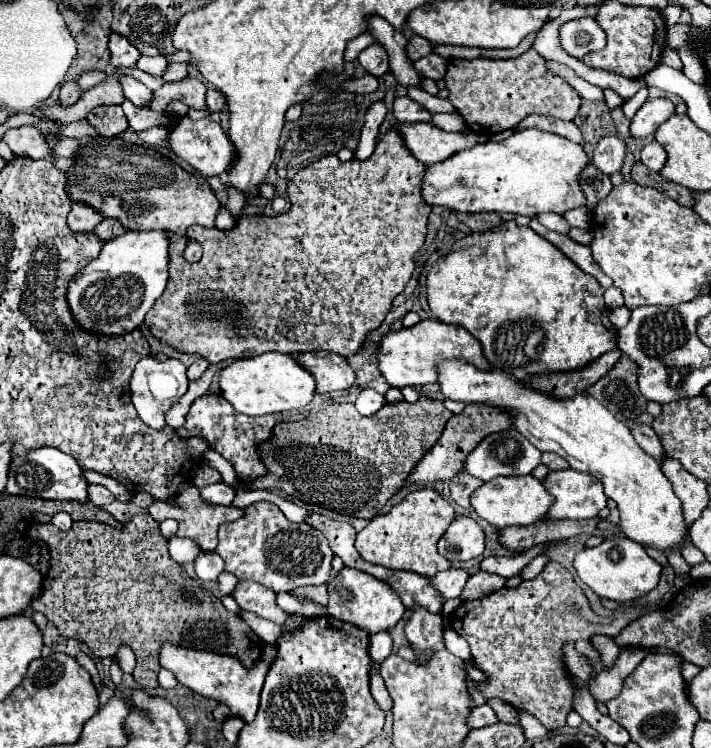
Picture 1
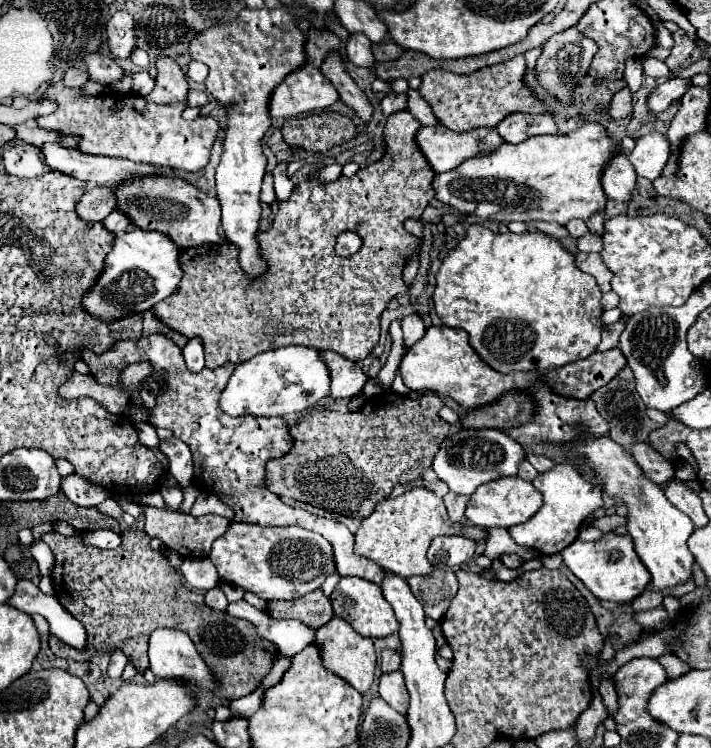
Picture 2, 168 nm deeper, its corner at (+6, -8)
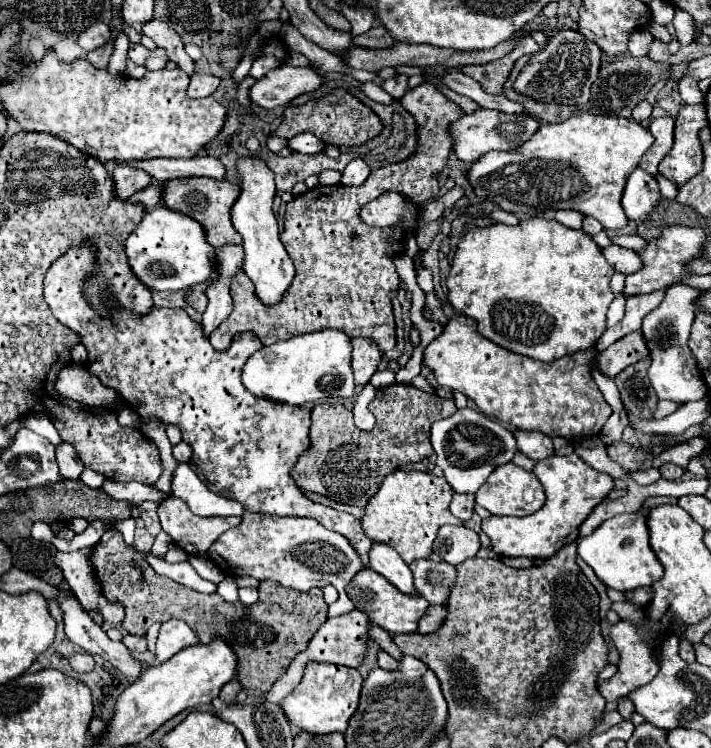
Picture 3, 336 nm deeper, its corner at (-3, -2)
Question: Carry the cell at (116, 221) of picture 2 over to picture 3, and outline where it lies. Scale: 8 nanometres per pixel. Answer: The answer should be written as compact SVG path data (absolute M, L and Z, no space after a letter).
M155 182L151 186L147 186L145 190L139 190L137 194L133 194L129 198L129 202L141 202L145 206L145 210L153 210L159 202L161 202L161 196L163 196L163 184L161 182Z

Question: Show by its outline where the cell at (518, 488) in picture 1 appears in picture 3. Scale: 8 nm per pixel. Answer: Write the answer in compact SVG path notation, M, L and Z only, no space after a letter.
M507 462L507 464L501 464L497 470L491 472L491 476L479 488L475 498L477 498L477 504L487 508L491 514L497 514L497 516L529 516L543 506L545 492L543 492L543 486L533 472L527 472L519 466L515 466L513 462Z

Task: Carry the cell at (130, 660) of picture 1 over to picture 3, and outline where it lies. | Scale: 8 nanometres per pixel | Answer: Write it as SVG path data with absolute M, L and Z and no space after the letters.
M127 634L121 638L121 642L131 650L131 652L145 652L147 650L147 636L133 636L133 634Z

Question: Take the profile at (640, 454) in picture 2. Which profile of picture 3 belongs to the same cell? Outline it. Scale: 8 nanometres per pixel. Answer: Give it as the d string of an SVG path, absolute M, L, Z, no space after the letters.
M663 464L661 466L661 476L667 480L679 480L685 474L685 468L677 466L677 464Z

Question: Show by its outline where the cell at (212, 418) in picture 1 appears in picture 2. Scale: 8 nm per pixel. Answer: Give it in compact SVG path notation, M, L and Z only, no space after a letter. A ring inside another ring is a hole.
M152 334L140 340L116 342L112 350L104 354L92 354L90 350L82 350L82 360L90 366L92 376L100 384L118 384L118 374L122 368L134 362L150 362L154 372L168 374L166 388L160 392L156 408L150 412L152 426L156 428L170 428L176 438L186 442L192 450L194 458L194 476L196 482L210 494L216 494L224 504L232 506L238 522L256 522L262 526L300 526L312 532L322 534L334 548L334 562L336 572L340 576L358 576L370 580L374 584L382 584L384 572L376 568L376 564L364 556L354 554L354 534L336 520L316 518L306 510L294 510L286 506L276 494L272 494L264 484L264 466L272 458L284 456L292 448L292 438L288 434L288 424L282 418L268 418L268 428L260 424L260 420L248 416L240 422L232 420L232 416L224 413L219 406L219 398L227 384L234 364L224 364L216 370L204 368L202 372L192 373L182 358L182 350L162 334ZM172 396L174 396L174 412L172 412ZM268 446L268 456L264 454ZM202 450L206 456L202 456Z

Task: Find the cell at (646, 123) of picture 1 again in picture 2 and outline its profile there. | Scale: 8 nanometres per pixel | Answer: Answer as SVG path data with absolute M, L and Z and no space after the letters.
M670 78L662 82L648 98L648 114L656 116L658 112L664 112L674 100L682 98L688 88L690 88L690 82L682 78Z

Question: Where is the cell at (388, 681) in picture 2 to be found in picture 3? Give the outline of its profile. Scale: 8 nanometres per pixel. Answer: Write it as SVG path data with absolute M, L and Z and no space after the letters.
M379 650L379 652L377 652L377 664L379 664L381 668L385 668L385 670L395 670L395 668L399 666L399 662L397 662L393 656L389 656L385 650Z

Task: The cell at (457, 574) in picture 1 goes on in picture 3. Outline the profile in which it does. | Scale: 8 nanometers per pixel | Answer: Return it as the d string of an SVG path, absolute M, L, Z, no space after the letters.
M415 560L411 566L413 584L419 596L431 604L445 604L449 598L449 586L455 582L455 568L441 560Z

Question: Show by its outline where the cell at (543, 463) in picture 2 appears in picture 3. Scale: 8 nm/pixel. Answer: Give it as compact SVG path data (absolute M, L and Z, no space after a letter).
M517 430L515 440L517 440L517 450L523 452L525 456L533 458L533 460L543 460L543 458L553 454L551 438L545 434L529 432L529 430Z

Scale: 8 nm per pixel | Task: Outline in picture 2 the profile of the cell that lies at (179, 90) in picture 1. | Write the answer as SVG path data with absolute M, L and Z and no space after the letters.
M160 56L156 62L158 76L156 76L156 86L154 90L146 96L148 102L154 104L174 104L174 102L186 102L188 98L188 82L180 66L166 56Z

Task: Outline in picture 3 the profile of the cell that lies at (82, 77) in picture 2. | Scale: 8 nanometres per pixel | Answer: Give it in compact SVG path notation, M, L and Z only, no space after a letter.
M109 42L109 46L103 46L101 50L87 52L87 58L89 58L89 62L91 62L93 66L107 66L111 54L113 54L113 44Z

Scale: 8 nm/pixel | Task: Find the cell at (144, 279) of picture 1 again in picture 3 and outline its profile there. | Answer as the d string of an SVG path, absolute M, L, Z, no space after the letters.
M157 204L155 210L145 214L127 238L125 252L133 274L151 290L183 290L207 282L217 264L215 248L209 246L199 222L169 210L165 204Z

